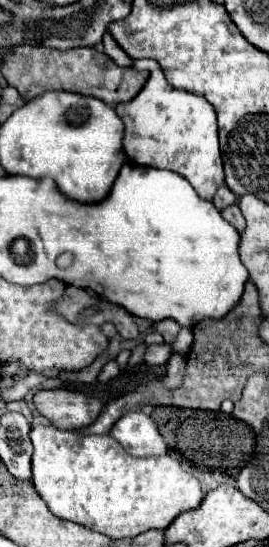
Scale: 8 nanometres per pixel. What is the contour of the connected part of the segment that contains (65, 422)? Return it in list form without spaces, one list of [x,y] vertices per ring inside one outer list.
[[[67,389],[37,391],[33,403],[37,411],[59,429],[89,427],[97,421],[103,409],[103,403],[99,399]]]

